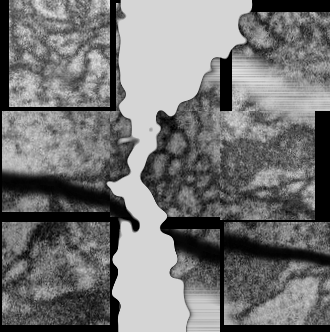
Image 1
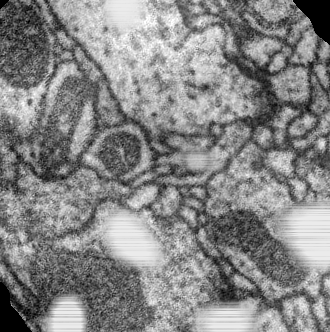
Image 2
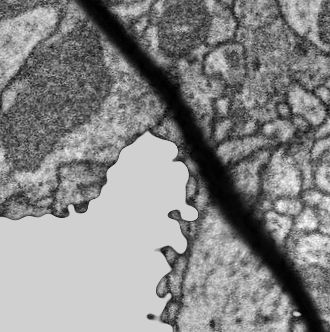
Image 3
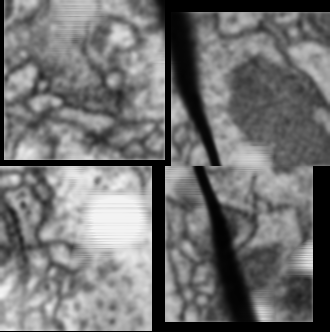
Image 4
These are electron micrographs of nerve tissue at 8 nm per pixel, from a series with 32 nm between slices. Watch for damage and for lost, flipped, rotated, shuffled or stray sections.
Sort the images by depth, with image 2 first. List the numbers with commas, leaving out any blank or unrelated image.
2, 1, 3, 4

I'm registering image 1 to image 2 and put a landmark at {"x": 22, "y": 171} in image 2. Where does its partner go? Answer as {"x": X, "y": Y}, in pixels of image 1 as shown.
{"x": 88, "y": 258}

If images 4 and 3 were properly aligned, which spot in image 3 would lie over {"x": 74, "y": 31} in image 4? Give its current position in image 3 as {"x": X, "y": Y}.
{"x": 257, "y": 58}

